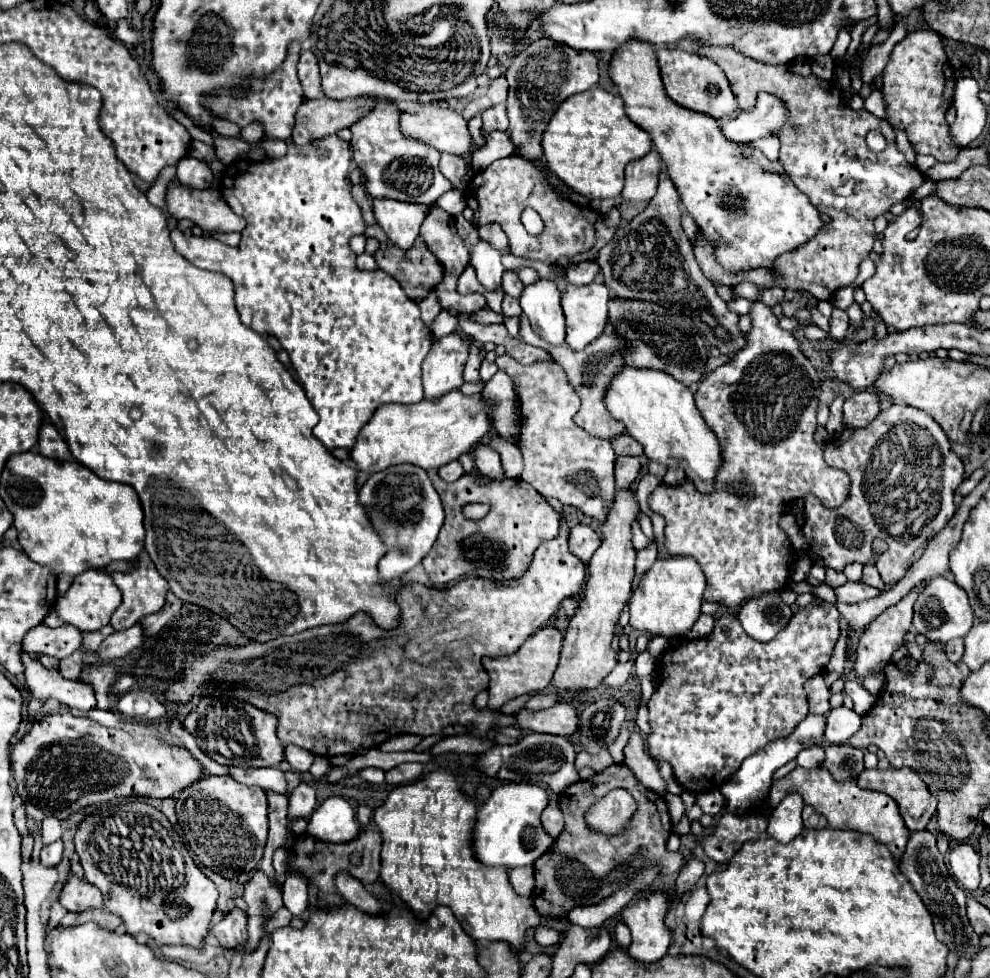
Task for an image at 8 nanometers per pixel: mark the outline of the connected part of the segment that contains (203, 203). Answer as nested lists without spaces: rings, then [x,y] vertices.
[[[172,186],[166,200],[168,212],[174,218],[188,218],[204,232],[242,232],[246,226],[246,220],[232,212],[218,190],[188,190]]]

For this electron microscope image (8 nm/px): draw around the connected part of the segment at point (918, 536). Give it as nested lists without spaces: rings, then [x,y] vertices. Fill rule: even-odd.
[[[892,404],[888,410],[882,410],[866,428],[852,430],[844,442],[838,442],[838,438],[826,442],[824,460],[828,466],[844,468],[850,474],[852,488],[848,500],[834,510],[826,508],[816,496],[804,498],[802,534],[810,550],[824,562],[824,566],[834,570],[844,570],[844,566],[852,562],[868,564],[874,560],[874,566],[878,568],[882,580],[886,584],[896,584],[914,564],[914,552],[918,548],[924,548],[928,540],[932,540],[956,512],[952,496],[964,478],[964,464],[952,452],[946,432],[942,432],[940,424],[926,412]],[[876,538],[884,540],[888,546],[880,556],[874,556],[872,548],[872,542]]]

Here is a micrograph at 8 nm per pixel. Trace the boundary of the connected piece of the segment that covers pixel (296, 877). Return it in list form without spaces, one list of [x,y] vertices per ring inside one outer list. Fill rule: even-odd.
[[[290,872],[286,876],[282,896],[284,896],[284,906],[294,916],[300,916],[308,904],[308,880],[298,872]]]

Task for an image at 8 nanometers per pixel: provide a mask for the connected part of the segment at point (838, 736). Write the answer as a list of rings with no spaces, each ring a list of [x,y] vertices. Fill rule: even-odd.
[[[840,706],[840,708],[832,708],[826,714],[826,740],[828,744],[842,744],[848,742],[860,728],[862,724],[862,716],[856,714],[854,710]]]

